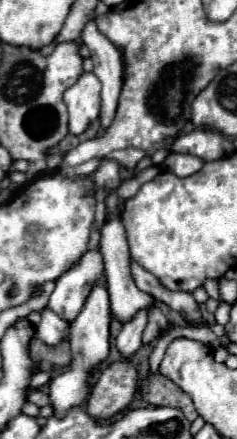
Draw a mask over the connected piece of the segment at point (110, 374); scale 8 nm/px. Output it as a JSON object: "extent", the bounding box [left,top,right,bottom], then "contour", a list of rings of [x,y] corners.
{"extent":[88,362,138,418],"contour":[[[114,362],[100,372],[98,382],[88,396],[88,414],[92,418],[110,418],[122,412],[138,388],[138,372],[128,362]]]}

